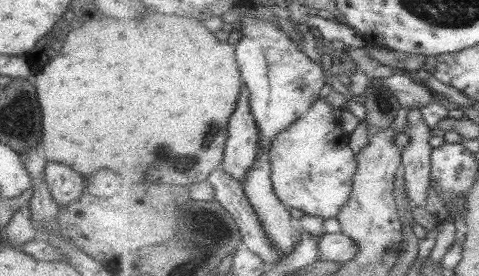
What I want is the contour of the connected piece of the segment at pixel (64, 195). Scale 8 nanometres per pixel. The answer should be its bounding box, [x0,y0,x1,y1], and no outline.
[44,161,83,207]

